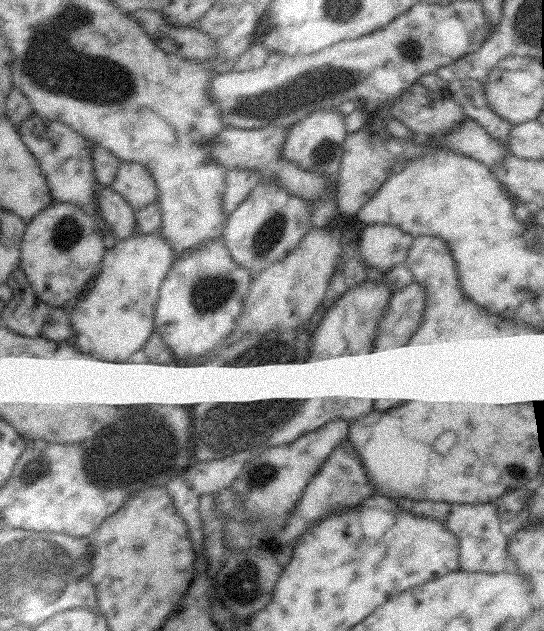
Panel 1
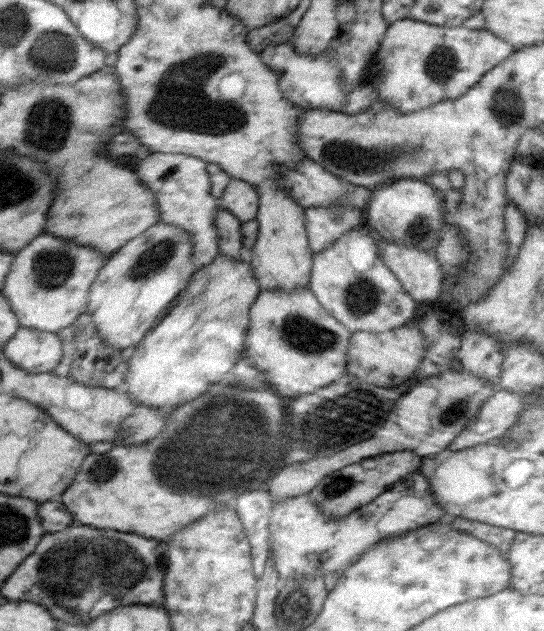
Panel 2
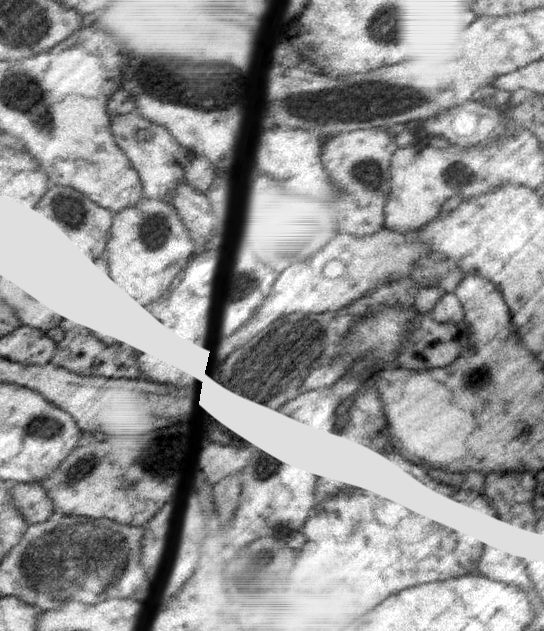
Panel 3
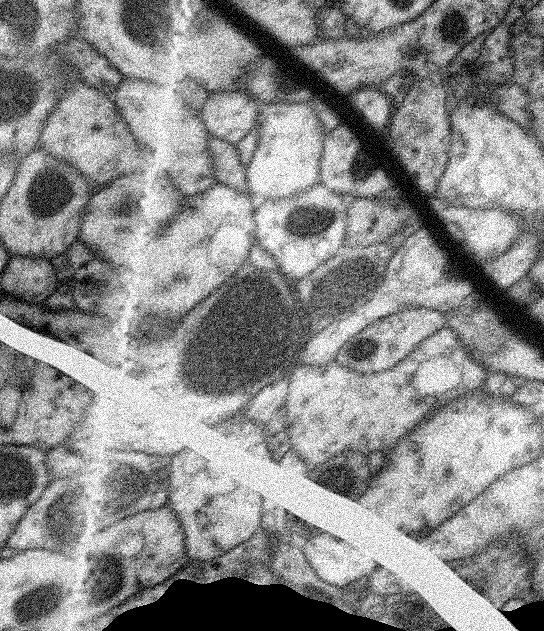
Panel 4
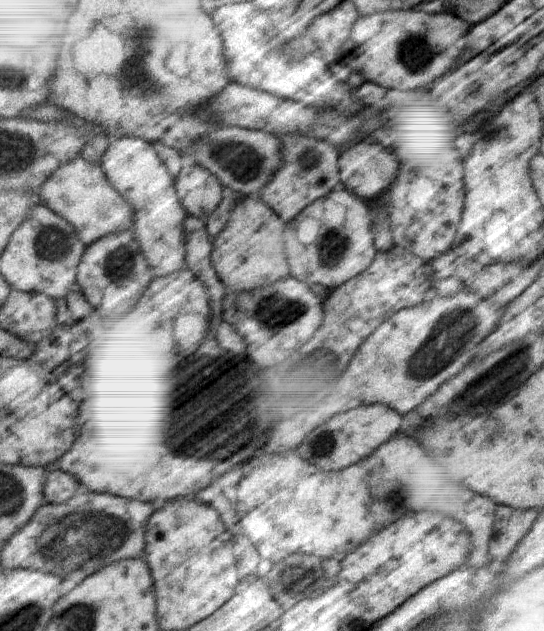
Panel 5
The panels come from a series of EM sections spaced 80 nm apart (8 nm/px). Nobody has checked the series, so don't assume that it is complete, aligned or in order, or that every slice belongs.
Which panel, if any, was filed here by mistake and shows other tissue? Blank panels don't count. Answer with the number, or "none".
none

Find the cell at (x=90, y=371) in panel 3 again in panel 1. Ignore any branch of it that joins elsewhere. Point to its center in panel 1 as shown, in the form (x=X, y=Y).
(x=26, y=314)

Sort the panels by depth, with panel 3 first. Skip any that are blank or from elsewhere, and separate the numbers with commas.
3, 1, 2, 4, 5

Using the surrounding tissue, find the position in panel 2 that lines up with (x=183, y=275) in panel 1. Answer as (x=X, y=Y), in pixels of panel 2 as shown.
(x=271, y=304)

